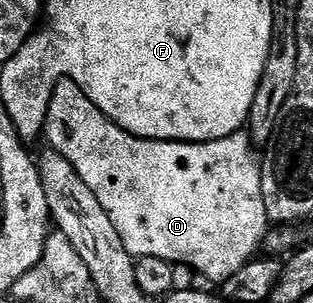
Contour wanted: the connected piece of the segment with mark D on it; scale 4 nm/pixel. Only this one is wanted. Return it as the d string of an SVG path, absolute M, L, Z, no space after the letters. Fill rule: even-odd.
M61 80L55 86L49 103L43 136L44 139L49 139L48 147L52 151L58 152L63 158L67 158L67 162L75 168L79 178L83 178L83 182L87 184L91 194L95 194L95 198L99 200L99 206L103 206L107 218L111 218L115 230L119 230L119 238L123 238L123 246L135 258L143 256L163 258L168 264L174 266L186 264L187 267L194 268L199 275L214 280L214 285L220 286L227 278L231 278L231 274L239 274L239 270L243 270L243 266L247 266L250 260L260 253L257 251L266 243L271 231L271 221L267 214L267 206L263 206L261 165L258 153L253 153L255 145L244 131L231 134L227 138L212 140L206 144L181 144L178 140L144 140L133 136L130 132L124 132L118 124L108 120L103 114L103 110L99 110L99 106L95 106L95 102L91 102L91 98L87 98L85 91L75 81Z

